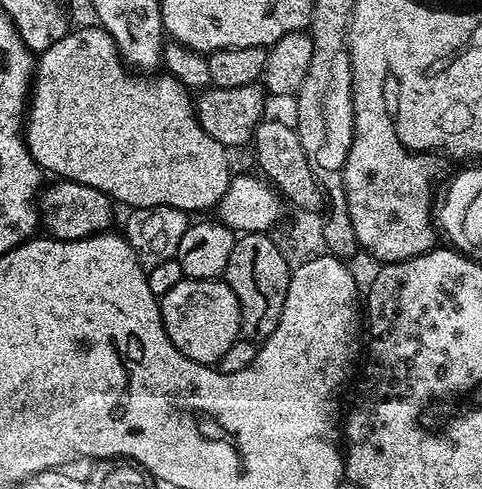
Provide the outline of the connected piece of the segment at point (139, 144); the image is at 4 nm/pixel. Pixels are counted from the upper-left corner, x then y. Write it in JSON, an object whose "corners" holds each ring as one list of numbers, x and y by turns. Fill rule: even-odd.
{"corners":[[98,25,79,27,68,30,61,41,57,41,38,56,33,72,33,82,29,92,29,106,25,111,25,142,27,151,35,159,36,165,44,172,52,171,59,179,71,179,81,185,89,185,101,193,105,193,116,204,124,203,124,208,137,207,172,207,188,213,203,211,206,207,214,208,221,201,225,189,231,183,233,168,227,160,228,148,222,147,205,129,201,129,198,117,193,110,193,95,190,90,179,83,174,76,168,73,132,73,127,64,119,55,117,45,108,31]]}

